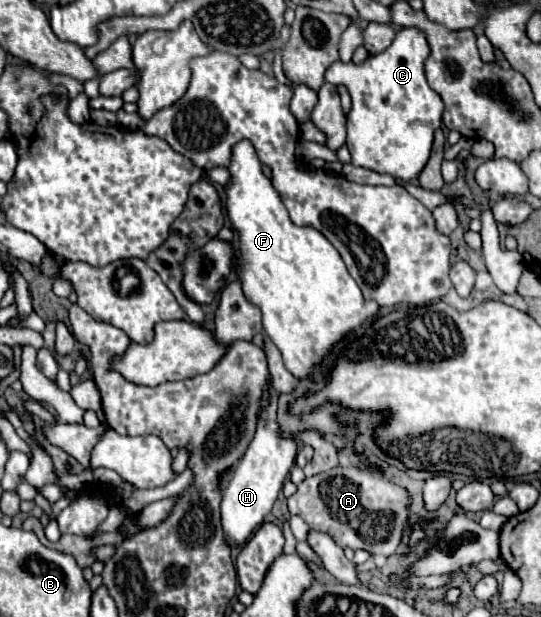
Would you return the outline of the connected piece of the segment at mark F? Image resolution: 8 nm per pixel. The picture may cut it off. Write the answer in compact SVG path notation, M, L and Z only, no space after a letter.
M244 139L234 147L230 175L232 175L232 183L226 187L228 189L226 209L232 221L232 227L238 229L240 233L242 253L240 253L238 277L240 277L242 289L246 297L256 307L260 307L264 331L270 335L274 345L280 349L286 369L296 379L310 379L312 371L324 363L326 355L334 349L334 345L340 343L356 327L360 327L366 319L376 315L380 307L378 303L366 301L362 297L360 287L350 277L340 253L332 247L332 243L320 231L312 227L296 227L290 221L288 209L284 207L280 195L272 187L270 179L264 177L262 173L260 161L250 141Z

